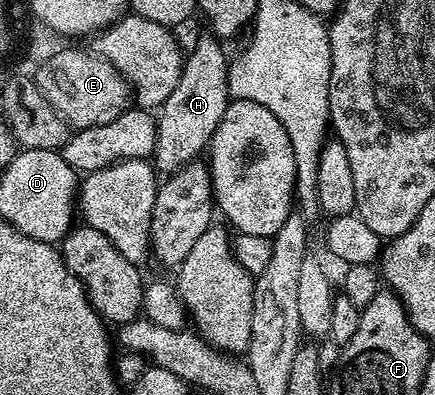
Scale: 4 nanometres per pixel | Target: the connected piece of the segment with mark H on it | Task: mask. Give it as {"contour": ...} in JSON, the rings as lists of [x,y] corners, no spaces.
{"contour":[[[210,32],[200,35],[191,52],[185,55],[178,86],[161,105],[156,125],[155,150],[152,160],[162,174],[176,172],[184,164],[195,161],[209,147],[214,130],[230,103],[228,94],[229,59],[223,43]]]}

